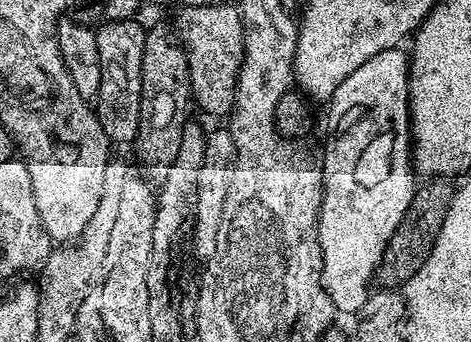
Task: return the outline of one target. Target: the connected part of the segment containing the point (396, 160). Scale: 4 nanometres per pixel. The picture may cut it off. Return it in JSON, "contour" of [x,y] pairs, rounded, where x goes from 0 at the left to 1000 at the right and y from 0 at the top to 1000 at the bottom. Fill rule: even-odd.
{"contour":[[[837,140],[805,152],[805,164],[788,164],[779,187],[769,187],[764,199],[754,199],[720,257],[711,257],[705,287],[694,301],[699,319],[699,348],[690,368],[699,377],[699,406],[690,415],[690,474],[679,477],[682,488],[682,620],[673,629],[673,699],[682,716],[682,827],[690,836],[694,865],[707,883],[709,909],[743,924],[756,921],[771,901],[771,889],[788,857],[788,827],[794,822],[800,778],[809,769],[813,737],[847,655],[858,643],[864,608],[877,582],[881,553],[881,500],[877,494],[877,468],[873,459],[873,348],[868,339],[868,173],[866,155],[858,158],[858,143]]]}

